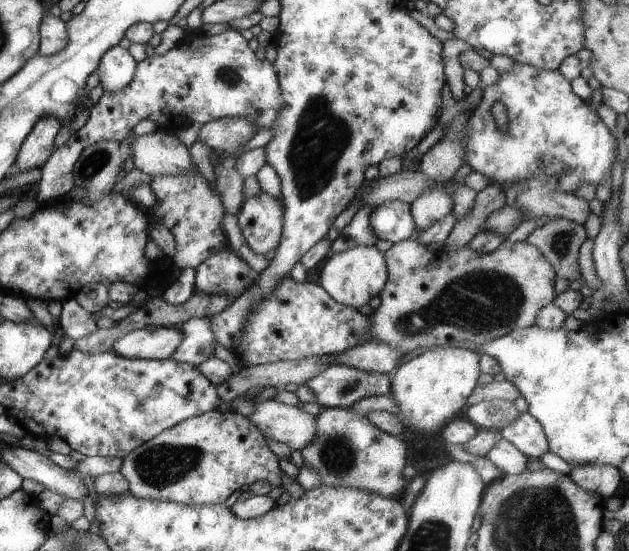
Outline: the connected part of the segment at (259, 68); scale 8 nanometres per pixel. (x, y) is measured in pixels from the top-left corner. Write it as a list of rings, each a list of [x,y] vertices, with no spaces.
[[[226,30],[215,35],[193,32],[165,54],[153,53],[138,62],[127,86],[101,93],[83,126],[69,135],[63,145],[54,148],[42,164],[34,200],[45,203],[64,195],[74,186],[72,166],[87,146],[100,140],[122,145],[127,130],[144,118],[167,122],[175,116],[185,116],[191,122],[203,124],[221,117],[247,117],[257,132],[268,128],[275,118],[280,107],[279,95],[273,65],[266,59],[258,60],[239,31]]]

